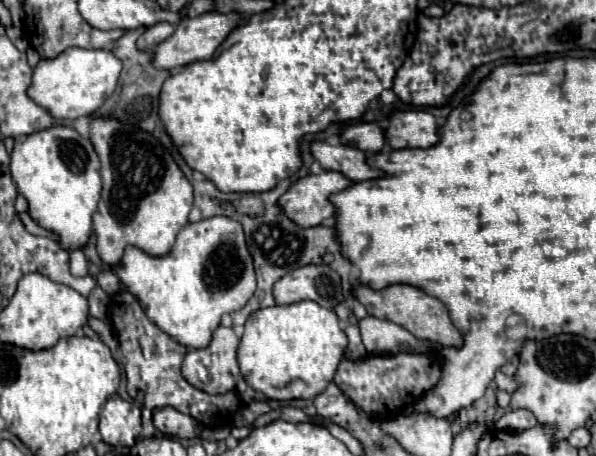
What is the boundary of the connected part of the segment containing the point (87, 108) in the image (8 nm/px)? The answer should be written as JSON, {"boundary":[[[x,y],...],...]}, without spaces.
{"boundary":[[[68,47],[56,59],[42,59],[32,77],[32,99],[42,107],[48,107],[56,119],[88,117],[102,107],[118,85],[122,61],[110,49],[80,49]]]}

